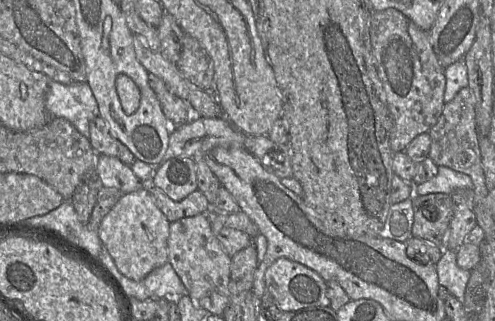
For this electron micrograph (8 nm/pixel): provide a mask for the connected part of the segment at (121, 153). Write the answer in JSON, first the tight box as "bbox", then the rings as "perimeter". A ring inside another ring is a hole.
{"bbox":[89,116,136,166],"perimeter":[[[101,116],[93,118],[89,127],[89,140],[97,154],[116,157],[128,166],[134,163],[136,158],[133,153],[123,143],[110,135],[108,126]]]}

